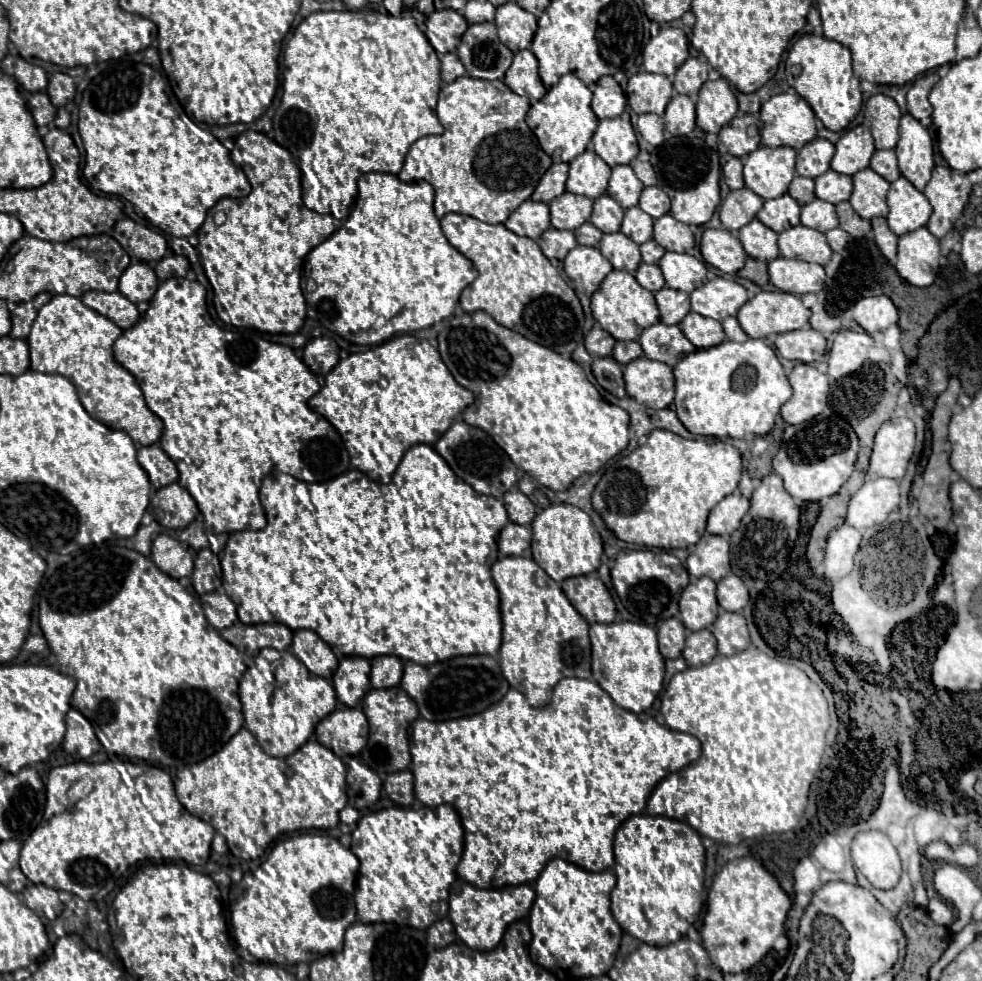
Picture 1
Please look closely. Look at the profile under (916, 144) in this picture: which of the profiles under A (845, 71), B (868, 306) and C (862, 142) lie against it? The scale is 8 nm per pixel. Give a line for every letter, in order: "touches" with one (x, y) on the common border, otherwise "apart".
A: apart
B: apart
C: apart

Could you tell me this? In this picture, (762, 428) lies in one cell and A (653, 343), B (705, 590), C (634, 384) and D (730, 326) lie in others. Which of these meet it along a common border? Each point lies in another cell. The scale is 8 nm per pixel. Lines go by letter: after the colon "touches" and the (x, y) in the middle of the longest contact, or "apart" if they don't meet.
A: touches (684, 356)
B: apart
C: touches (674, 386)
D: touches (737, 341)

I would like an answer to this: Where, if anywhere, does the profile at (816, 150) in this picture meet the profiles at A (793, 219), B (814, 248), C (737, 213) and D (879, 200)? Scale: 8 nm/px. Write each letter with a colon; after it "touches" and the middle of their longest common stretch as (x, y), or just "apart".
A: apart
B: apart
C: apart
D: apart

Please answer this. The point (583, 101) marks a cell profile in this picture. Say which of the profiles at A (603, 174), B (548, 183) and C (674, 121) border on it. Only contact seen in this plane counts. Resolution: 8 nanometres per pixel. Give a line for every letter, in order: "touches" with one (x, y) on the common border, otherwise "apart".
A: touches (579, 154)
B: touches (561, 161)
C: apart

